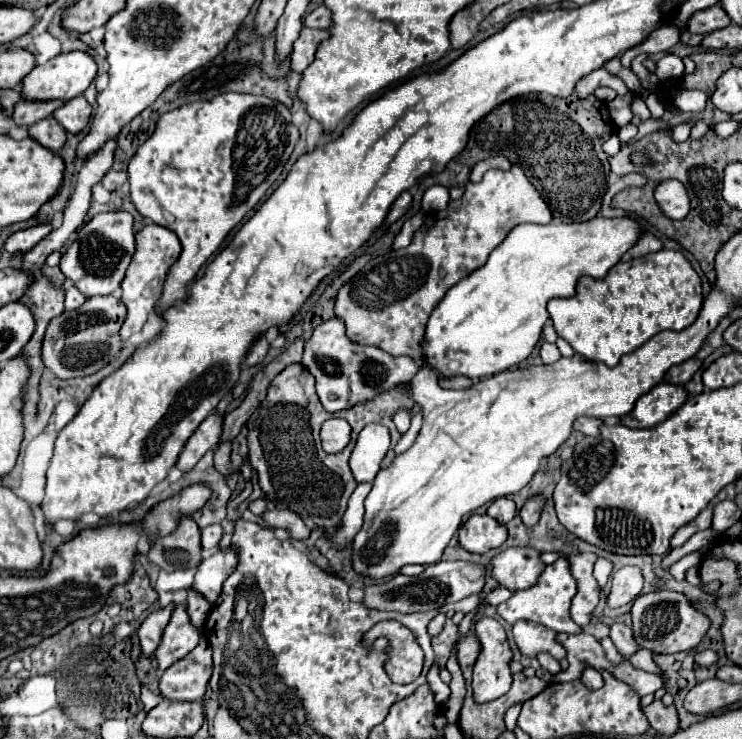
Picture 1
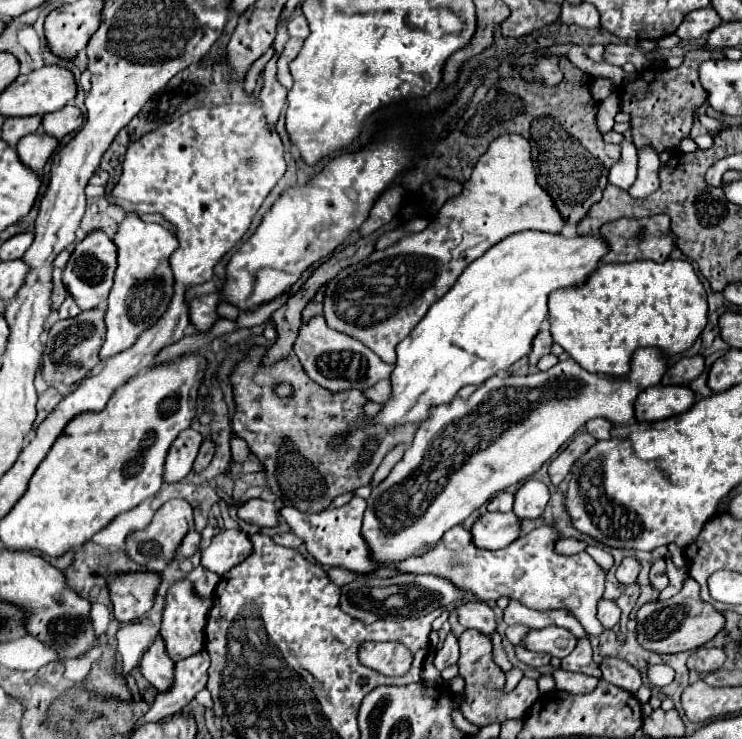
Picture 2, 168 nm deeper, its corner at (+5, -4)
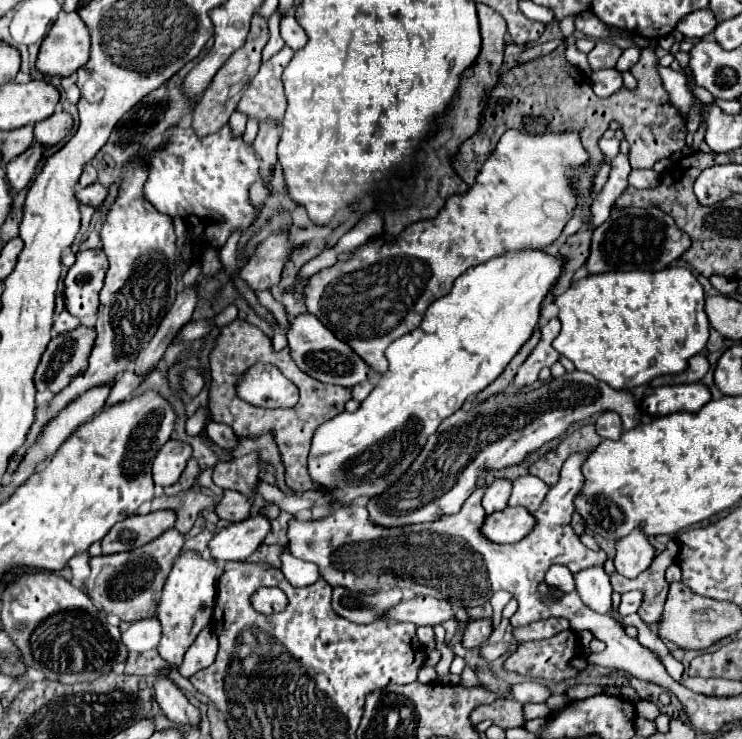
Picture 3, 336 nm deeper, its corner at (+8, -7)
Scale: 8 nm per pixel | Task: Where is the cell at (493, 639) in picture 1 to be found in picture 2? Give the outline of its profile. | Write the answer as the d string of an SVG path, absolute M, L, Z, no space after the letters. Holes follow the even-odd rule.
M483 601L459 605L457 607L457 619L463 627L481 629L481 633L485 633L485 635L491 635L497 629L493 609Z

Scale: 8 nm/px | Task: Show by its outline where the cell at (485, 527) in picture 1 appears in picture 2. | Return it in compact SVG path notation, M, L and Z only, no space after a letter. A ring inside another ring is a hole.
M485 513L471 527L473 543L481 549L501 549L521 535L521 521L511 513Z

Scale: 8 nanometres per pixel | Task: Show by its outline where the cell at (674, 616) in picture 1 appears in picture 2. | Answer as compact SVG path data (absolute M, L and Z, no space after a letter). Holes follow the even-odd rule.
M691 577L685 579L681 591L667 601L653 601L639 609L637 613L637 641L655 653L679 653L693 651L707 641L711 641L725 625L725 617L721 611L713 609L713 605L701 601L697 593L697 581Z

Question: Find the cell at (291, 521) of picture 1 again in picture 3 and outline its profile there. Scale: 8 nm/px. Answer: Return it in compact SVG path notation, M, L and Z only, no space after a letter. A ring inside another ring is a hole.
M226 490L220 504L216 506L216 514L226 522L242 522L252 514L252 502L240 492Z

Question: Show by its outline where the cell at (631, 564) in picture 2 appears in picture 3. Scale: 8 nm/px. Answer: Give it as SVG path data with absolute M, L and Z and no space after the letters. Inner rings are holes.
M634 530L630 536L618 540L614 558L618 574L626 578L636 578L650 566L652 560L654 560L654 548L640 530Z

